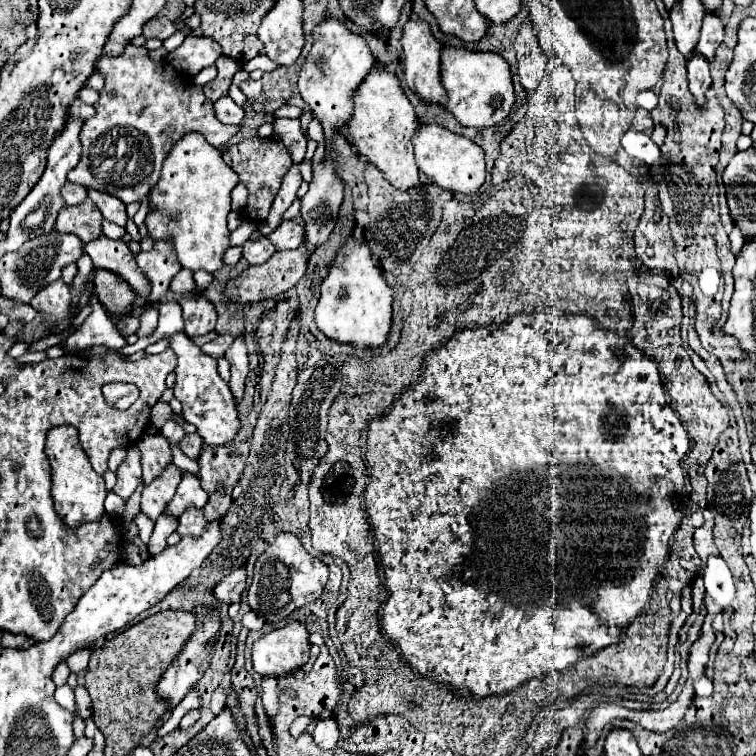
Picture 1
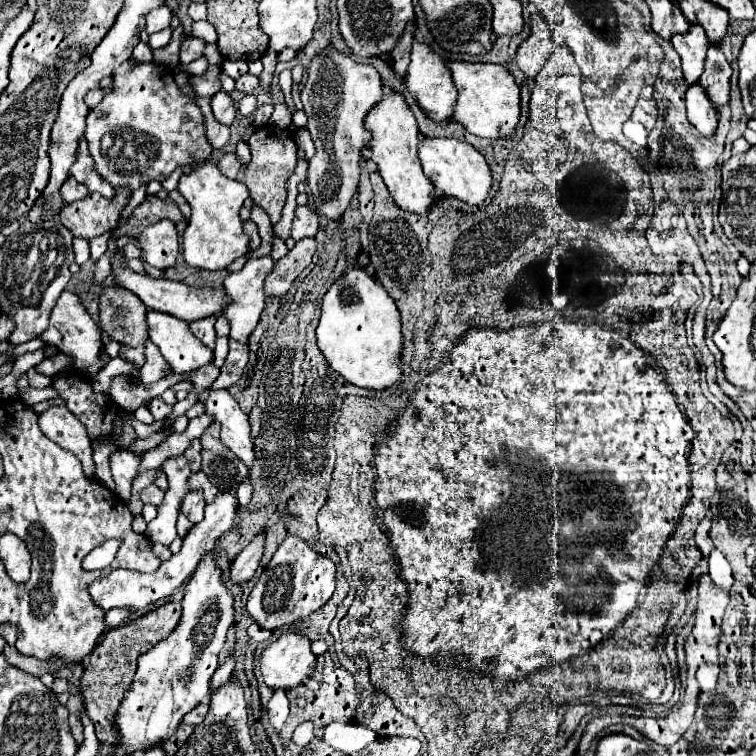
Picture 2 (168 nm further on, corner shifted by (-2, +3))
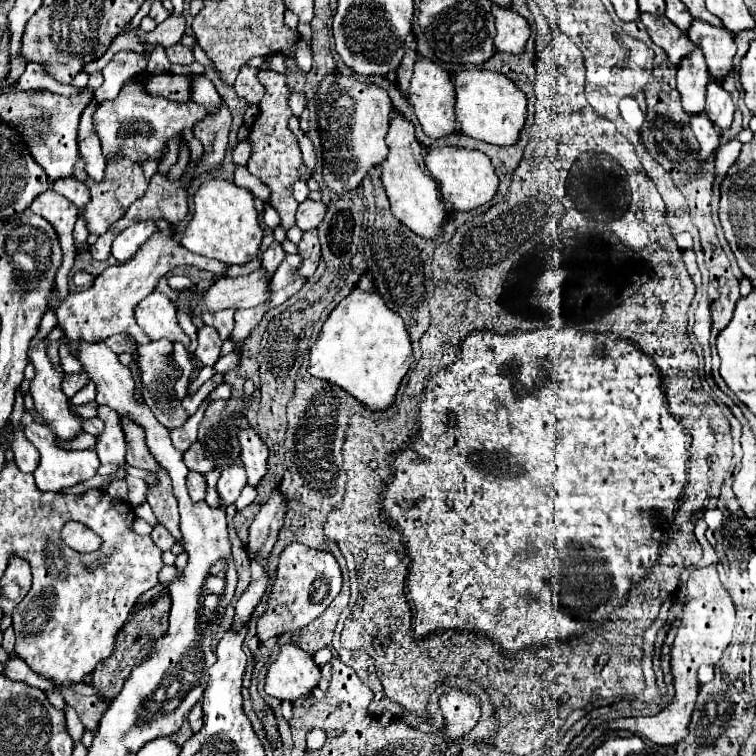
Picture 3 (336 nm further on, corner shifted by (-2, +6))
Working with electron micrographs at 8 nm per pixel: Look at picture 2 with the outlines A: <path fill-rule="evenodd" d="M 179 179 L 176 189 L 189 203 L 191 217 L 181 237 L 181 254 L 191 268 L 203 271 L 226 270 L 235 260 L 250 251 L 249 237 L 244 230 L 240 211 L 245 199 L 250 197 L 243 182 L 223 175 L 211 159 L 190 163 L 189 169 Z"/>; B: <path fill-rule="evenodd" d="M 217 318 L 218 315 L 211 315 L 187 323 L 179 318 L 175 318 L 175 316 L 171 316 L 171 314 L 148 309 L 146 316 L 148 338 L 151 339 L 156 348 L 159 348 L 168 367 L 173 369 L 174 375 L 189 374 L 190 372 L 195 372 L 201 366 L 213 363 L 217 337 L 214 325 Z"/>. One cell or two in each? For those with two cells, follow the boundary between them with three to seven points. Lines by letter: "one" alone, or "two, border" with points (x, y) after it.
A: one
B: two, border (188, 323), (190, 331), (203, 344), (213, 349)

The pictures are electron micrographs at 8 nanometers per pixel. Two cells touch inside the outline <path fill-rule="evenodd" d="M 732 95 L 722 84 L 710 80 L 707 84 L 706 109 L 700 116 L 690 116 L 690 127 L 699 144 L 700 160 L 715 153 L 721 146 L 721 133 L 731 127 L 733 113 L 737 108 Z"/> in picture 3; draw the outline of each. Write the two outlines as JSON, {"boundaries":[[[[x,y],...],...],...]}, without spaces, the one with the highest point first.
{"boundaries":[[[[710,80],[707,84],[704,115],[708,117],[708,121],[711,121],[712,125],[715,125],[721,133],[728,131],[731,127],[734,117],[733,113],[737,108],[731,96],[719,82]]],[[[704,114],[700,116],[690,116],[690,127],[699,144],[700,160],[705,159],[715,153],[715,150],[721,146],[721,132],[717,130],[708,117]]]]}

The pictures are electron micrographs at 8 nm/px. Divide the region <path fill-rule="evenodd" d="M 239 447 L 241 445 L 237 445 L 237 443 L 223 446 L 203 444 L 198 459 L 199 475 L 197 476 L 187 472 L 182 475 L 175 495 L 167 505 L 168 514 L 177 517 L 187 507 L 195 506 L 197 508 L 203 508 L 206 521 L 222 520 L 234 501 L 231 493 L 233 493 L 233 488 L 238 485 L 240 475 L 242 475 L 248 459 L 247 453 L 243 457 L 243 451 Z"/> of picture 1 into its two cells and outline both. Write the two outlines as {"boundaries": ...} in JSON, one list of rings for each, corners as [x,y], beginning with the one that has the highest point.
{"boundaries":[[[[203,444],[200,456],[198,459],[199,465],[199,475],[198,479],[200,479],[201,487],[203,487],[204,491],[208,494],[209,500],[204,505],[203,514],[206,521],[215,521],[222,520],[227,514],[227,510],[232,504],[233,497],[231,493],[233,493],[233,488],[238,485],[240,481],[240,475],[246,466],[247,461],[247,453],[245,453],[245,457],[243,457],[243,451],[239,449],[241,445],[223,445],[223,446],[211,446]]],[[[185,472],[171,502],[167,505],[168,514],[177,517],[187,507],[202,508],[209,500],[208,494],[201,487],[200,479],[193,473]]]]}

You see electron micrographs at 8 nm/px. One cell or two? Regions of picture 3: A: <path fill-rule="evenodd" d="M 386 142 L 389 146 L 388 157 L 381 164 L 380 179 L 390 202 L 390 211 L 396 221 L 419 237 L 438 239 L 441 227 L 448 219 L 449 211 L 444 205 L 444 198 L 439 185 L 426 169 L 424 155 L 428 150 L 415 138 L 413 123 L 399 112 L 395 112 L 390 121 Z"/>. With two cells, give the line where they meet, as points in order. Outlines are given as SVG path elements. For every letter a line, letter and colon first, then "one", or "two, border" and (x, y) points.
A: one

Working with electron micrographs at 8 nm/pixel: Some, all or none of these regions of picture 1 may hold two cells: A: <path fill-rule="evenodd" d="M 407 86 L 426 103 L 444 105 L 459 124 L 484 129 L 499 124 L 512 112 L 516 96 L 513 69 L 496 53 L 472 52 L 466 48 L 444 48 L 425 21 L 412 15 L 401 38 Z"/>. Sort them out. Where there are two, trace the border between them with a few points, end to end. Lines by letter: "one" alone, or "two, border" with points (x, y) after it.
A: two, border (443, 47), (439, 56), (439, 75), (441, 85), (445, 91), (444, 104)

